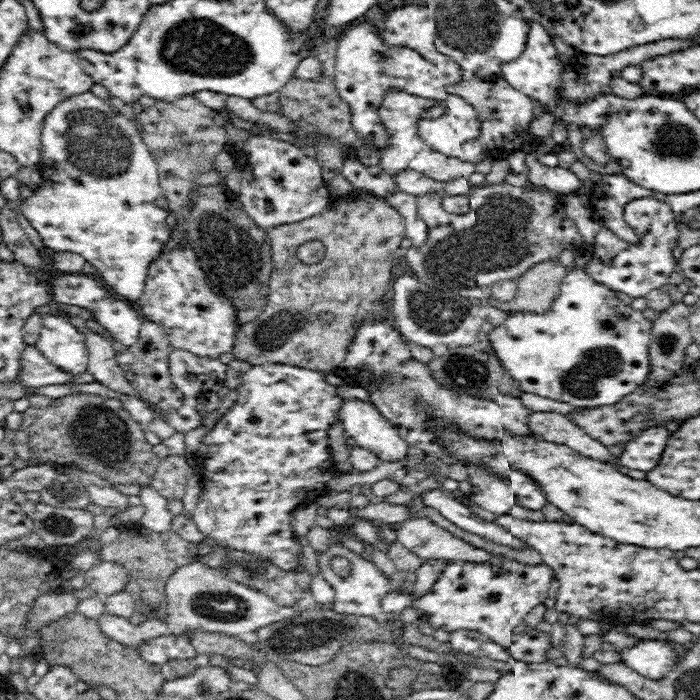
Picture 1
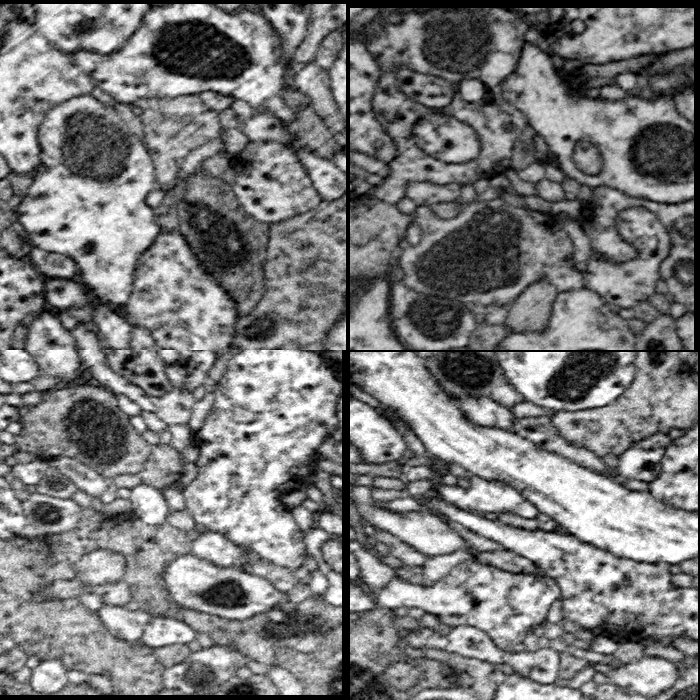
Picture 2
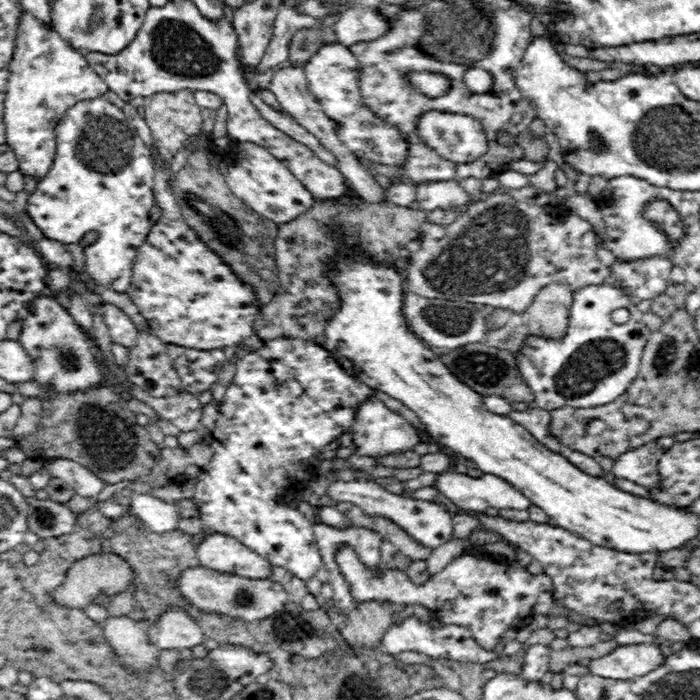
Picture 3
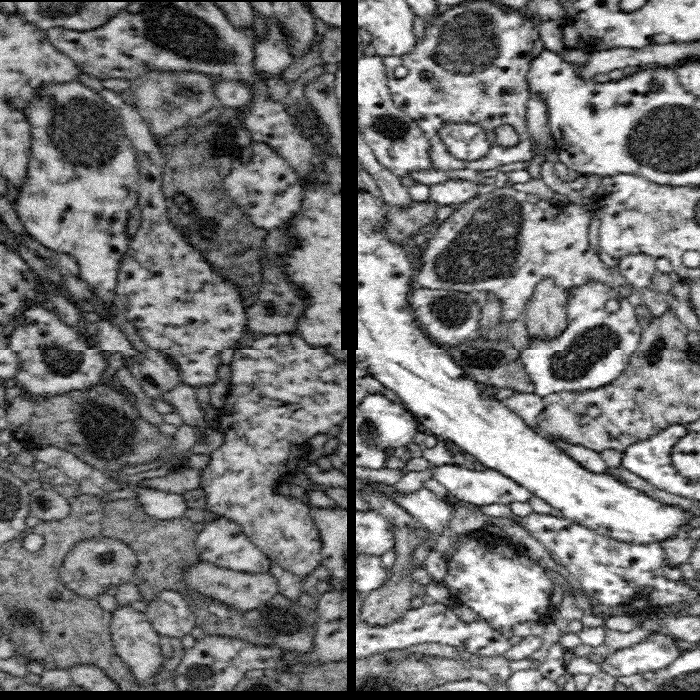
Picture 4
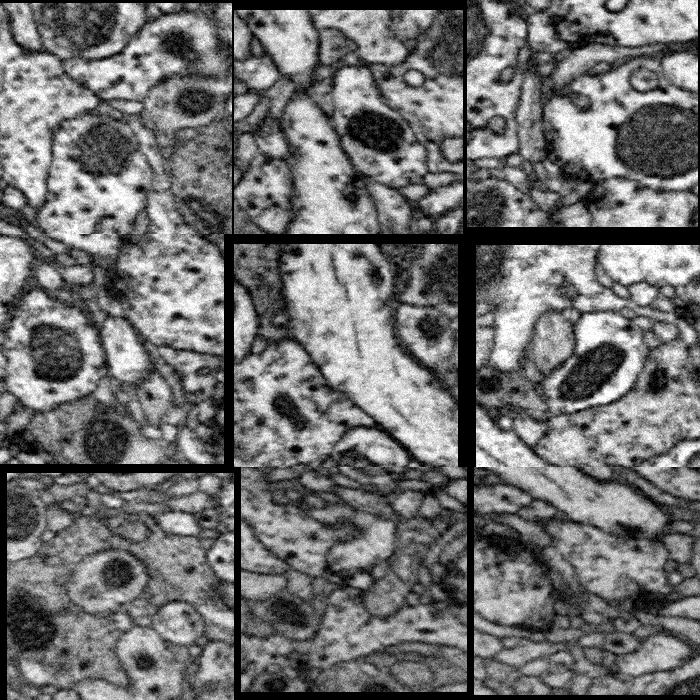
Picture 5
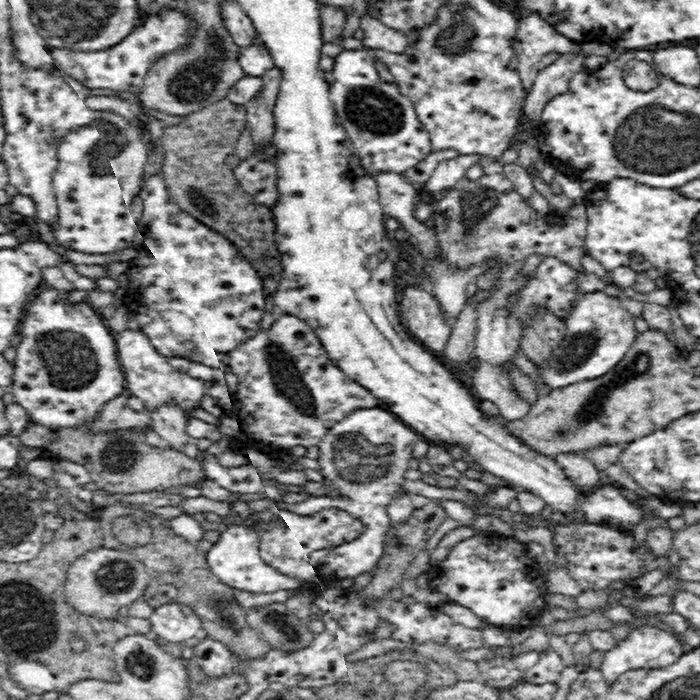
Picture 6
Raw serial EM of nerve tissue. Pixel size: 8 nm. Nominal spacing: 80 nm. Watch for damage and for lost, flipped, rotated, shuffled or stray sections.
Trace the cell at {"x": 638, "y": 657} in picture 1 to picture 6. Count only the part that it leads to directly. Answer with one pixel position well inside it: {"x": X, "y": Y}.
{"x": 649, "y": 647}

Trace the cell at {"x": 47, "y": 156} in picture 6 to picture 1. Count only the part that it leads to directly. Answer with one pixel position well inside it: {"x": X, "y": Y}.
{"x": 39, "y": 76}

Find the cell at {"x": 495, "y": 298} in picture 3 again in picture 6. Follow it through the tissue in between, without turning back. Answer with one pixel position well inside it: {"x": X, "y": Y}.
{"x": 488, "y": 219}

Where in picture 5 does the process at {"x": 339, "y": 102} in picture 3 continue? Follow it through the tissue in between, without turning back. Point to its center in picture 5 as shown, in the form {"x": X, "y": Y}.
{"x": 382, "y": 147}

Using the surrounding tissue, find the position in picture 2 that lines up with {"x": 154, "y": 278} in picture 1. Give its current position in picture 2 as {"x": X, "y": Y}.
{"x": 144, "y": 276}

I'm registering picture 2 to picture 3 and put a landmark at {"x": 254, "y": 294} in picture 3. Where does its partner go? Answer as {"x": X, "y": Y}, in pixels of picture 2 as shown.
{"x": 245, "y": 302}

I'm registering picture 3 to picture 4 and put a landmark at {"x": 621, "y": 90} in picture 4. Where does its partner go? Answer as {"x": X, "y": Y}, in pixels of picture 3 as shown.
{"x": 614, "y": 87}

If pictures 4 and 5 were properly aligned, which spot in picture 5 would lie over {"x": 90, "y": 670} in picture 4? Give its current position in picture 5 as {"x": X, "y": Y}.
{"x": 101, "y": 686}

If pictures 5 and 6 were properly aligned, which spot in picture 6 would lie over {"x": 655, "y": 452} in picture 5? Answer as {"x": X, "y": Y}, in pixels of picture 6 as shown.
{"x": 642, "y": 432}

